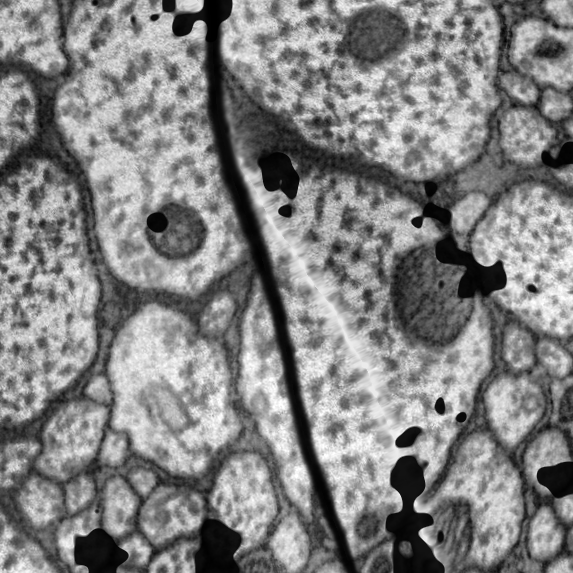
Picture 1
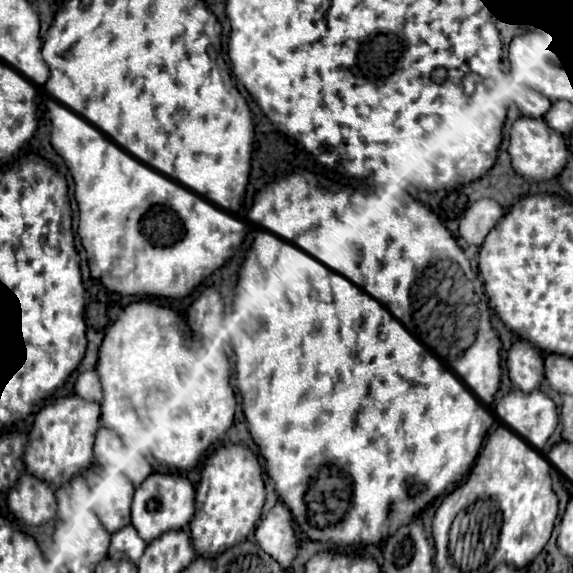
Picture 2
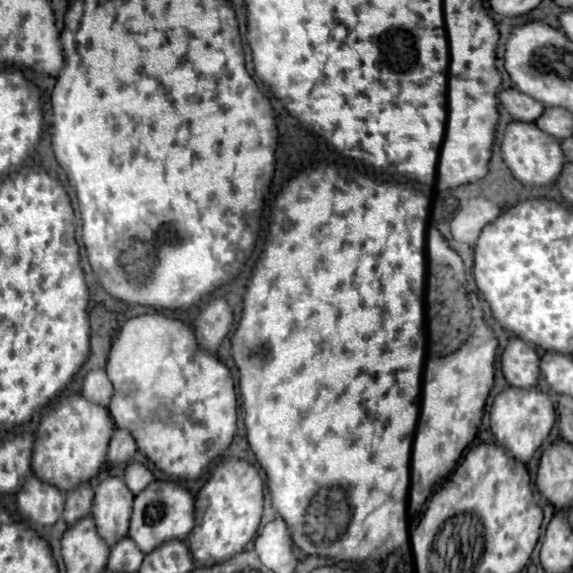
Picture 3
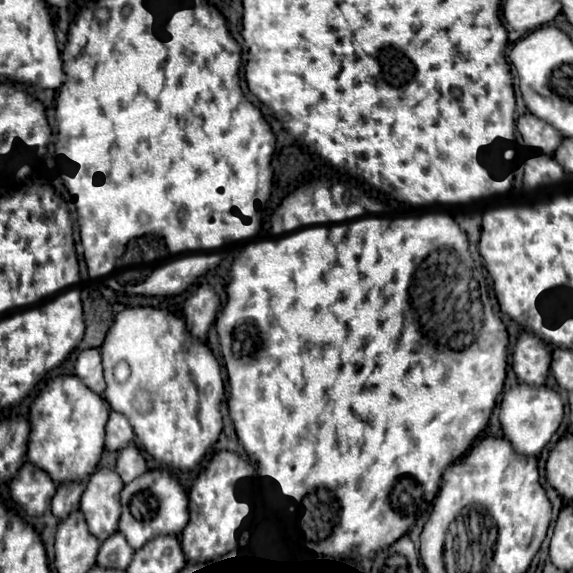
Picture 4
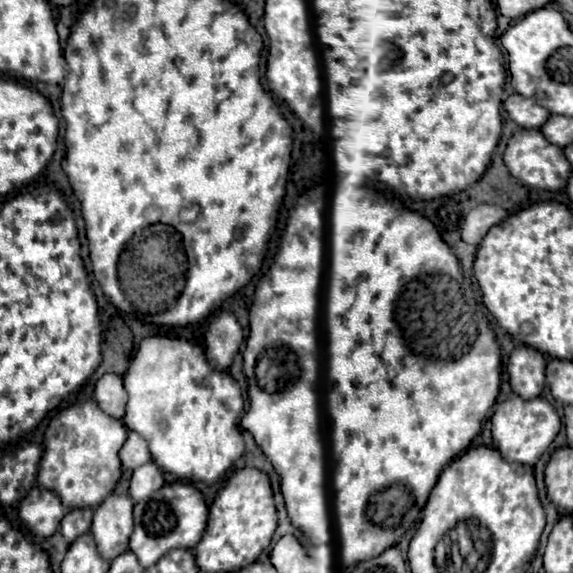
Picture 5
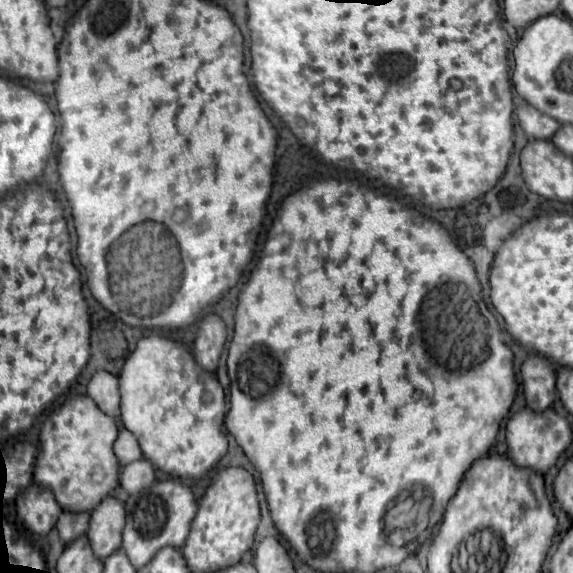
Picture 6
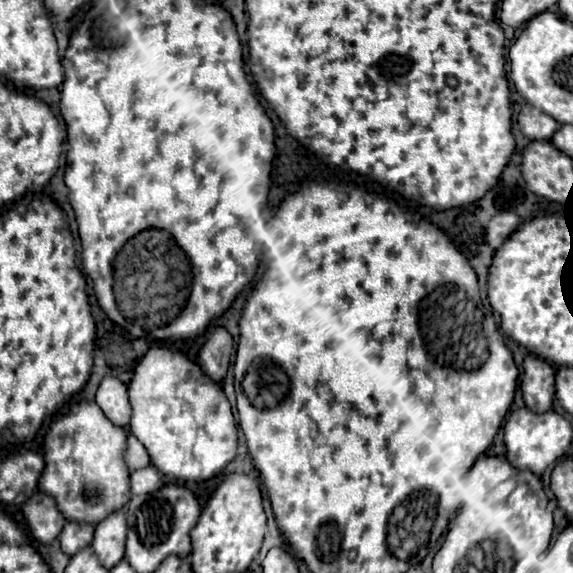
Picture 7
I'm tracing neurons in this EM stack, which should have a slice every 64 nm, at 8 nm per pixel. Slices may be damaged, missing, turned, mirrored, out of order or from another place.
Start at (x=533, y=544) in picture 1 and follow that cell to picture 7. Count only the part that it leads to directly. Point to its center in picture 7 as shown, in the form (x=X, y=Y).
(x=571, y=564)

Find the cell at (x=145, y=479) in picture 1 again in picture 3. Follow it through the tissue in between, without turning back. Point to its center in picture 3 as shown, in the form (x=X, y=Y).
(x=138, y=477)

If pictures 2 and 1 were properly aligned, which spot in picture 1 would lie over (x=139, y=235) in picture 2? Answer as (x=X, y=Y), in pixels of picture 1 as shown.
(x=157, y=241)

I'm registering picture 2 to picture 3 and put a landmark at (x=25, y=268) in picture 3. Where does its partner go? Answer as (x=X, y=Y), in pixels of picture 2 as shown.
(x=22, y=267)

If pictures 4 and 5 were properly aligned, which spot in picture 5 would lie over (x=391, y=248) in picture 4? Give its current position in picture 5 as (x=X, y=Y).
(x=374, y=261)

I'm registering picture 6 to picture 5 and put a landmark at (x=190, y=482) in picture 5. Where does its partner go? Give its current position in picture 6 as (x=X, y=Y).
(x=177, y=478)

